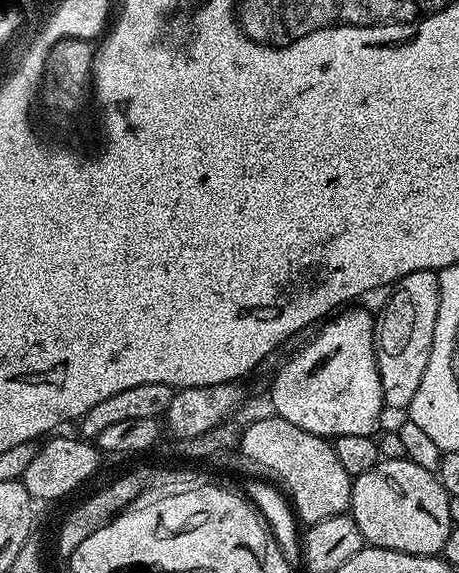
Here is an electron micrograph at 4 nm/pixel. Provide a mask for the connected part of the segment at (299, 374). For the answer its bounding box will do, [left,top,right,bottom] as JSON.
[273,309,385,437]

